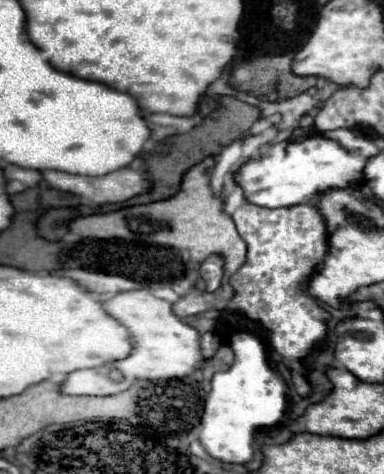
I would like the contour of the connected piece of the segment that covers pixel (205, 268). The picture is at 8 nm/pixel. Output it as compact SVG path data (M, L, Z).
M210 256L200 264L200 276L206 282L206 290L214 292L220 288L222 284L222 276L224 276L224 258L222 256Z

